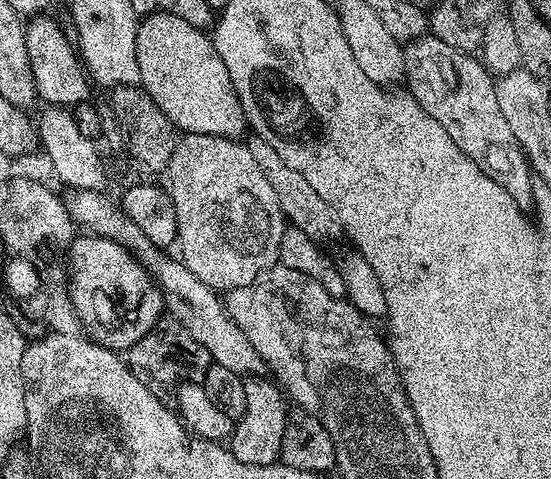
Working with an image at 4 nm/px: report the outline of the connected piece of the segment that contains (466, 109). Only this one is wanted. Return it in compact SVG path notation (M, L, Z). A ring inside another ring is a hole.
M433 36L415 38L404 50L406 56L405 85L424 112L452 136L456 148L489 174L504 188L517 206L529 207L534 198L532 171L522 145L512 136L504 112L500 112L498 87L489 70L477 57L444 44Z

